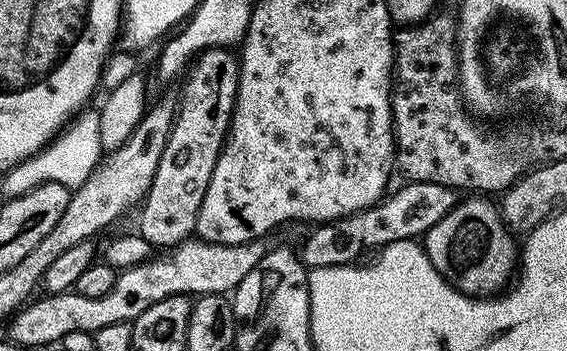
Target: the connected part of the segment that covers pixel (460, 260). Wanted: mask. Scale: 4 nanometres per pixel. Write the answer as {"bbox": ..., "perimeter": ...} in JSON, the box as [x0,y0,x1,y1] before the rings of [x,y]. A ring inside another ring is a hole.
{"bbox":[421,195,517,297],"perimeter":[[[483,195],[468,197],[429,227],[421,244],[435,270],[455,288],[471,297],[494,297],[504,288],[503,277],[512,276],[516,268],[517,245],[515,249],[513,234],[503,222],[500,206],[491,202],[494,200]]]}

